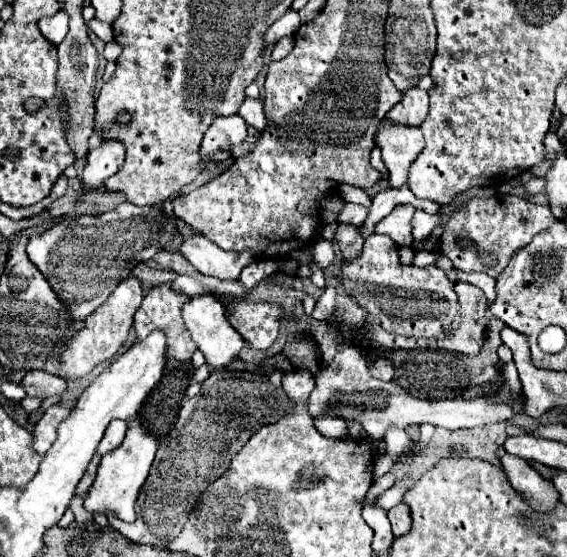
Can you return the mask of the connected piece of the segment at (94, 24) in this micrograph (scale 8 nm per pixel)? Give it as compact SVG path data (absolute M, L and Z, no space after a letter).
M91 20L89 22L91 30L103 40L103 42L109 42L113 40L113 30L111 30L111 24L105 24L105 22L97 22L97 20Z

